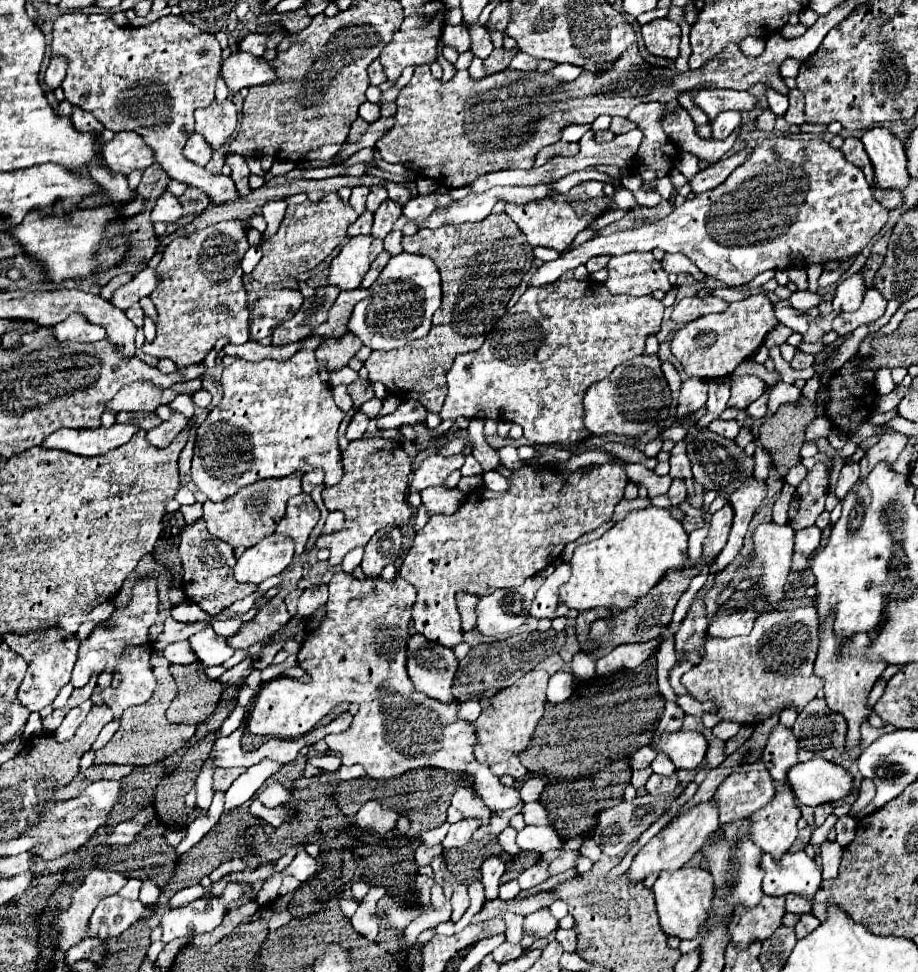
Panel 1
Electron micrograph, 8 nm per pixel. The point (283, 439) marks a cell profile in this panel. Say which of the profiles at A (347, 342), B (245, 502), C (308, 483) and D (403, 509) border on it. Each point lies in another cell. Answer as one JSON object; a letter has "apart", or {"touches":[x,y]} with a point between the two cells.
{"A":{"touches":[317,367]},"B":{"touches":[260,480]},"C":{"touches":[317,467]},"D":{"touches":[343,473]}}

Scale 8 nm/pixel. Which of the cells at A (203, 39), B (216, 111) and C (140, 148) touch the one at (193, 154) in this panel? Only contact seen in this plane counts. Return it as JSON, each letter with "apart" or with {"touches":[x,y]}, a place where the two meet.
{"A":{"touches":[186,158]},"B":{"touches":[204,140]},"C":"apart"}

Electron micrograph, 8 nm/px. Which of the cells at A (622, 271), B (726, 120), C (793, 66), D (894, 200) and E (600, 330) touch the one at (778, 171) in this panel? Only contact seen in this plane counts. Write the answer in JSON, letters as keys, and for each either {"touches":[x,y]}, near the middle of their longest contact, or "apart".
{"A":{"touches":[630,252]},"B":"apart","C":"apart","D":{"touches":[874,196]},"E":{"touches":[551,283]}}

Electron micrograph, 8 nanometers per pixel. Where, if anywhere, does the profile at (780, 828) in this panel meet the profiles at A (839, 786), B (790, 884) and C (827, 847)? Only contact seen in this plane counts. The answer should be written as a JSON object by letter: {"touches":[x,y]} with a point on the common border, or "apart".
{"A":{"touches":[791,792]},"B":{"touches":[772,856]},"C":"apart"}

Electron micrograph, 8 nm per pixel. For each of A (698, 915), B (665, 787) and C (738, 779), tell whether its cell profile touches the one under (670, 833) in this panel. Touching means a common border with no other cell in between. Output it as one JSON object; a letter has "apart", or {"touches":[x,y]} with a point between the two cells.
{"A":{"touches":[672,870]},"B":"apart","C":{"touches":[718,810]}}

